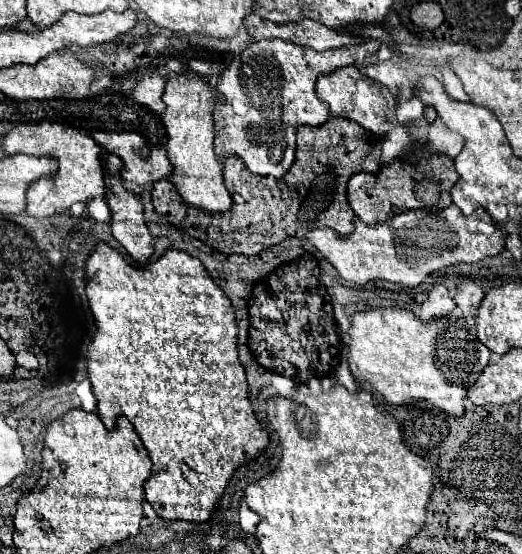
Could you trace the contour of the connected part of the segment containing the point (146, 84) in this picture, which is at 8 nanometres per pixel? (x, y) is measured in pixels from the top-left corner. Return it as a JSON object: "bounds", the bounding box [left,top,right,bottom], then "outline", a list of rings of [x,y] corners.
{"bounds":[133,76,167,115],"outline":[[[151,76],[151,78],[143,78],[135,88],[133,88],[133,98],[135,102],[155,110],[155,113],[161,115],[164,113],[166,106],[163,102],[163,90],[165,90],[165,82],[167,78],[163,76]]]}

